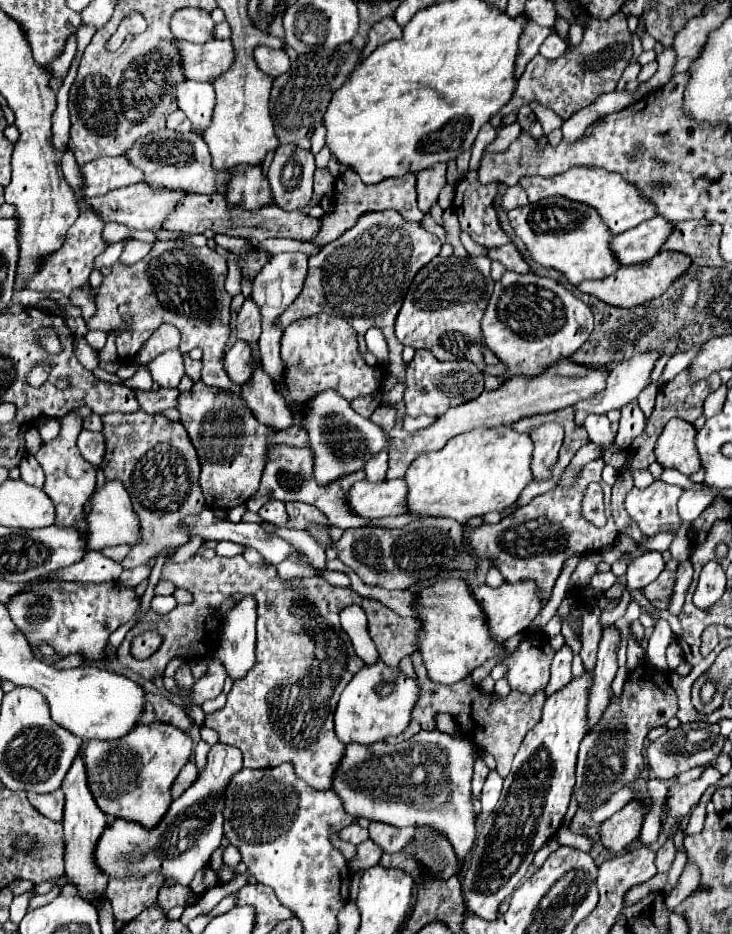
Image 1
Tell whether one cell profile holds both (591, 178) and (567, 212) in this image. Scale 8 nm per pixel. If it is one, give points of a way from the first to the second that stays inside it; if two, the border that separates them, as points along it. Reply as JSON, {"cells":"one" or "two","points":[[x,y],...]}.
{"cells":"two","points":[[543,199],[564,198],[570,200],[571,202],[583,203],[583,206],[591,207],[591,210],[595,210],[595,212],[599,216]]}

